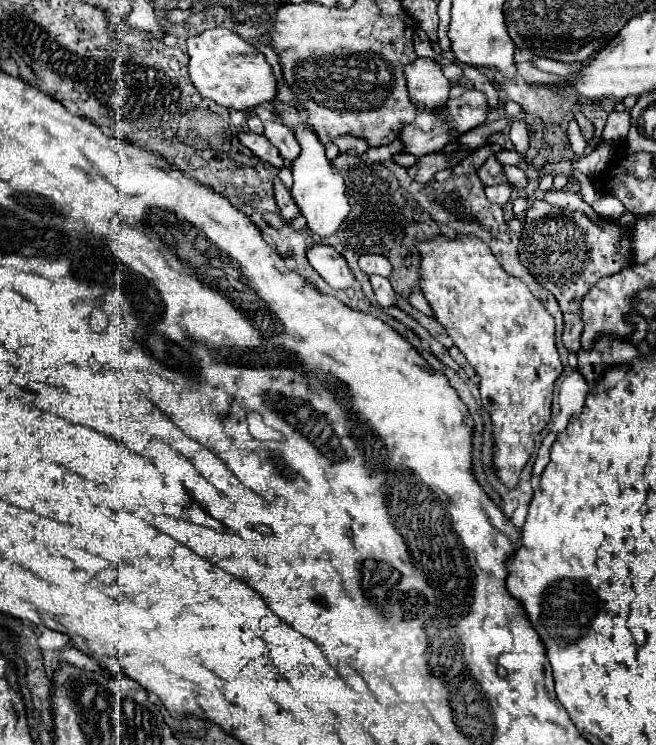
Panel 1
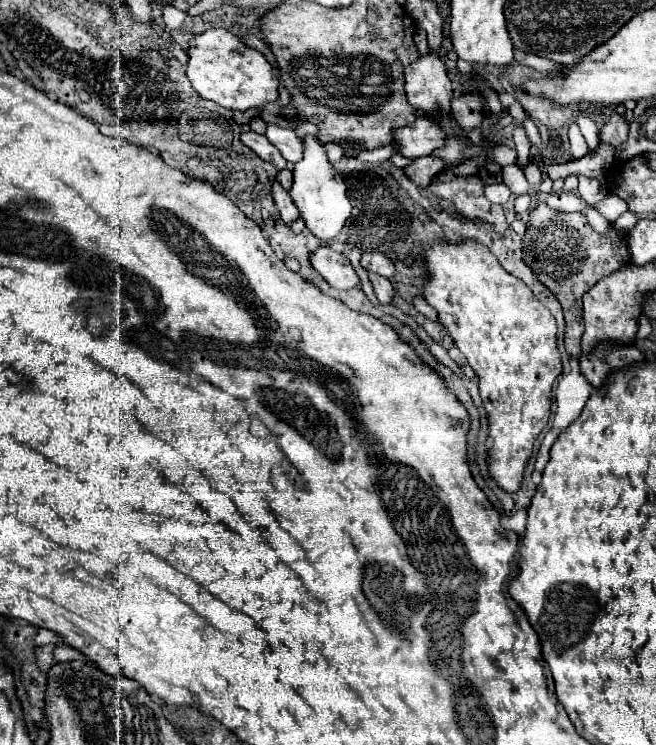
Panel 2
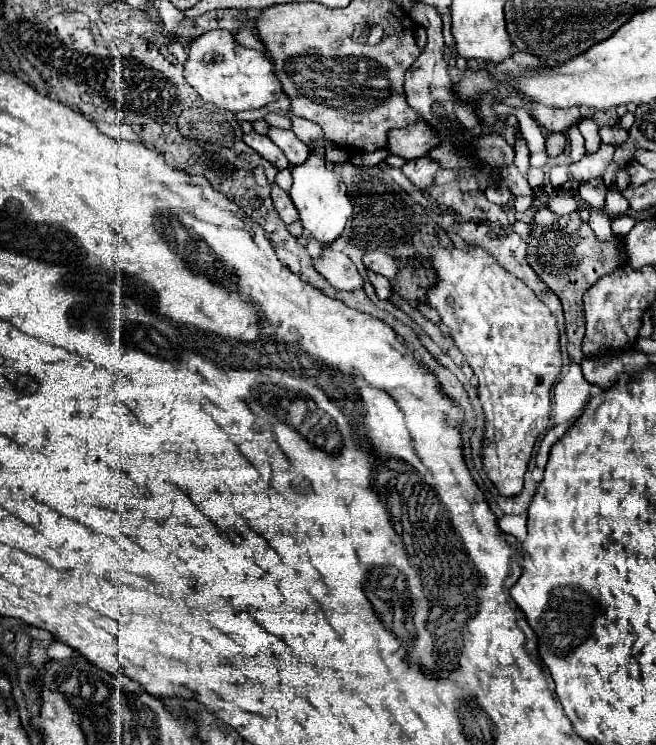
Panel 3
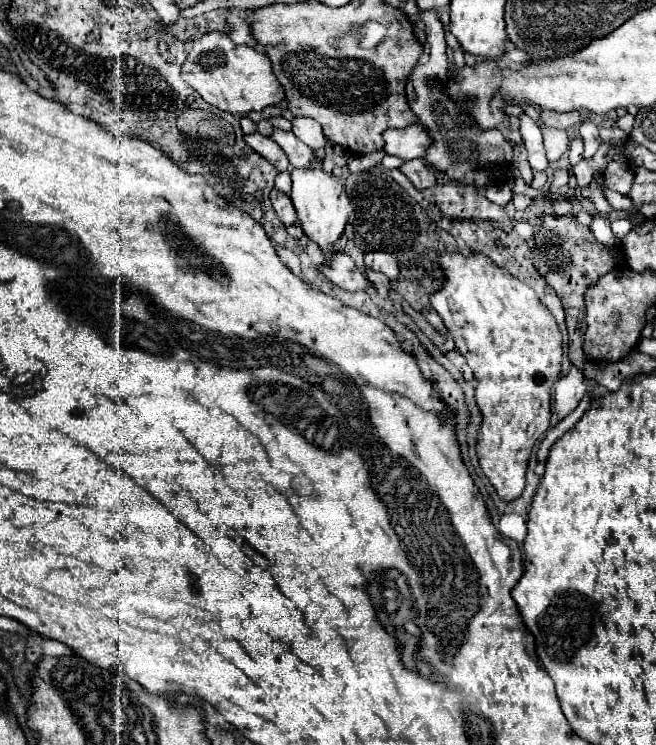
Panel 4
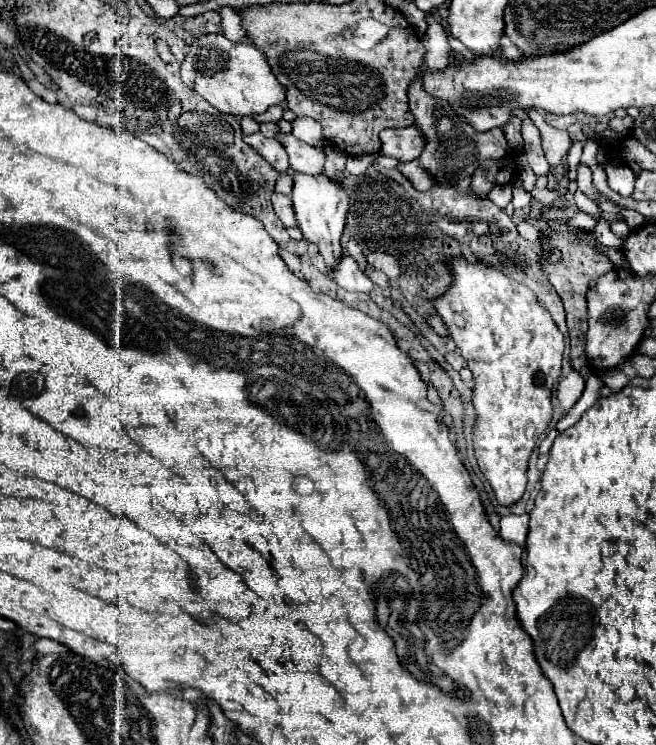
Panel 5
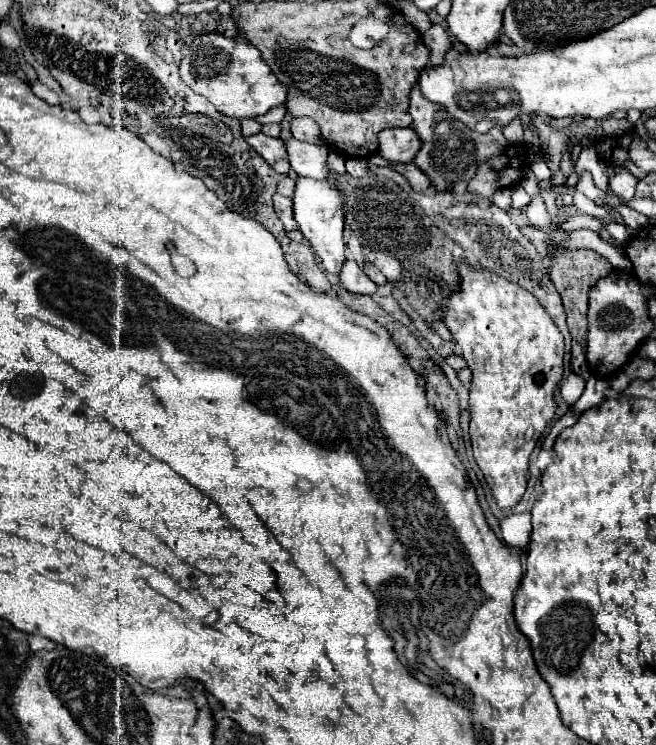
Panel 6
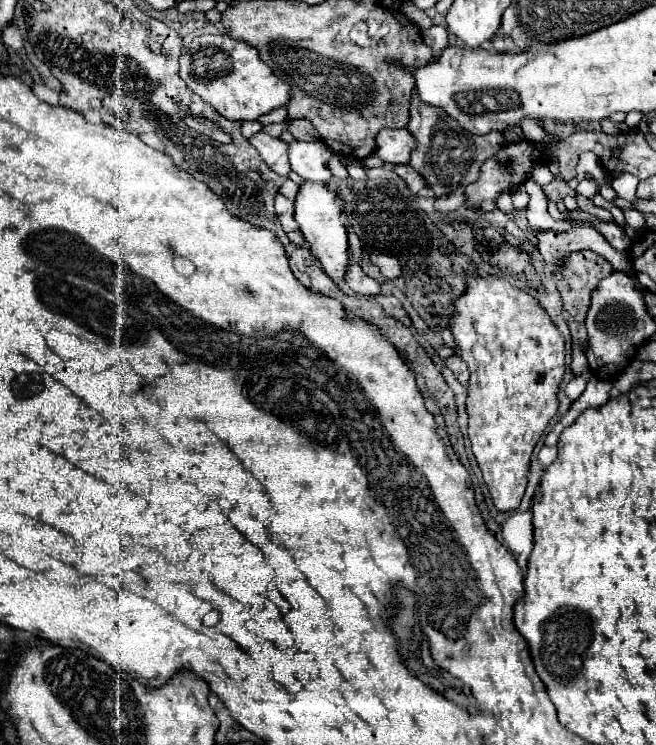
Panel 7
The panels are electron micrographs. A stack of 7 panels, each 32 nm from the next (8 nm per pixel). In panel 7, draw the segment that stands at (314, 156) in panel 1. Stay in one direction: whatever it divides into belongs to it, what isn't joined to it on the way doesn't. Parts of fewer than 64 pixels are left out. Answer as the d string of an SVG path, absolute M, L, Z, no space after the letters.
M306 180L296 196L294 218L306 242L310 244L310 252L322 262L322 268L328 274L328 278L332 278L336 284L342 284L346 276L346 266L348 266L348 236L340 220L340 208L336 204L336 196L330 192L326 184Z

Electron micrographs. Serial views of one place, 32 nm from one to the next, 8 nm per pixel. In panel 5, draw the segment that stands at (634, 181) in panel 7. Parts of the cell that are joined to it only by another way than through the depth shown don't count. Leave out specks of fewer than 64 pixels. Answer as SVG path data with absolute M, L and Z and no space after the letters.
M608 162L606 164L606 172L608 172L608 186L614 192L618 192L624 198L632 196L632 192L634 192L634 178L636 176L634 176L634 172L628 166L624 166L620 162Z

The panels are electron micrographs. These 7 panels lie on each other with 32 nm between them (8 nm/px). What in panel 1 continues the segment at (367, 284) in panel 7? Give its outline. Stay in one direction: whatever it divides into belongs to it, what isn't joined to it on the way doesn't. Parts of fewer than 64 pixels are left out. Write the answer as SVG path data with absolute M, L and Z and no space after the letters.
M318 244L310 248L308 262L336 290L346 290L356 284L356 276L348 268L348 262L332 246Z

